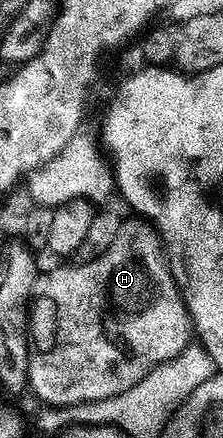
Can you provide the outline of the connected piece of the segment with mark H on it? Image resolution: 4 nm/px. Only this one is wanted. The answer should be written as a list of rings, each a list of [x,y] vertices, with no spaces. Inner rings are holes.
[[[142,218],[127,219],[116,234],[112,246],[104,250],[100,255],[94,256],[90,260],[82,260],[78,264],[70,264],[67,268],[54,268],[50,273],[39,275],[38,283],[34,286],[34,295],[28,309],[28,331],[30,334],[30,365],[28,374],[30,382],[29,391],[34,391],[46,406],[61,406],[63,404],[87,404],[96,402],[104,398],[112,398],[116,394],[124,394],[140,378],[144,378],[156,366],[168,362],[176,354],[187,348],[192,342],[192,325],[190,315],[186,309],[186,304],[182,301],[182,289],[174,280],[173,273],[170,272],[167,261],[164,259],[164,249],[162,247],[162,237],[154,224]]]

